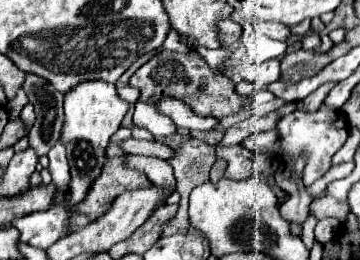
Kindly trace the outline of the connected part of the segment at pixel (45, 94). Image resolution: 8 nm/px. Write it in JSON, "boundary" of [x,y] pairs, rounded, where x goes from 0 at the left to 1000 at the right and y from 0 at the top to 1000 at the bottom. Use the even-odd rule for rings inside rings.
{"boundary":[[[72,285],[61,315],[61,346],[72,354],[83,400],[100,423],[100,469],[78,515],[83,562],[122,600],[167,531],[172,492],[172,362],[128,308],[94,285]]]}

